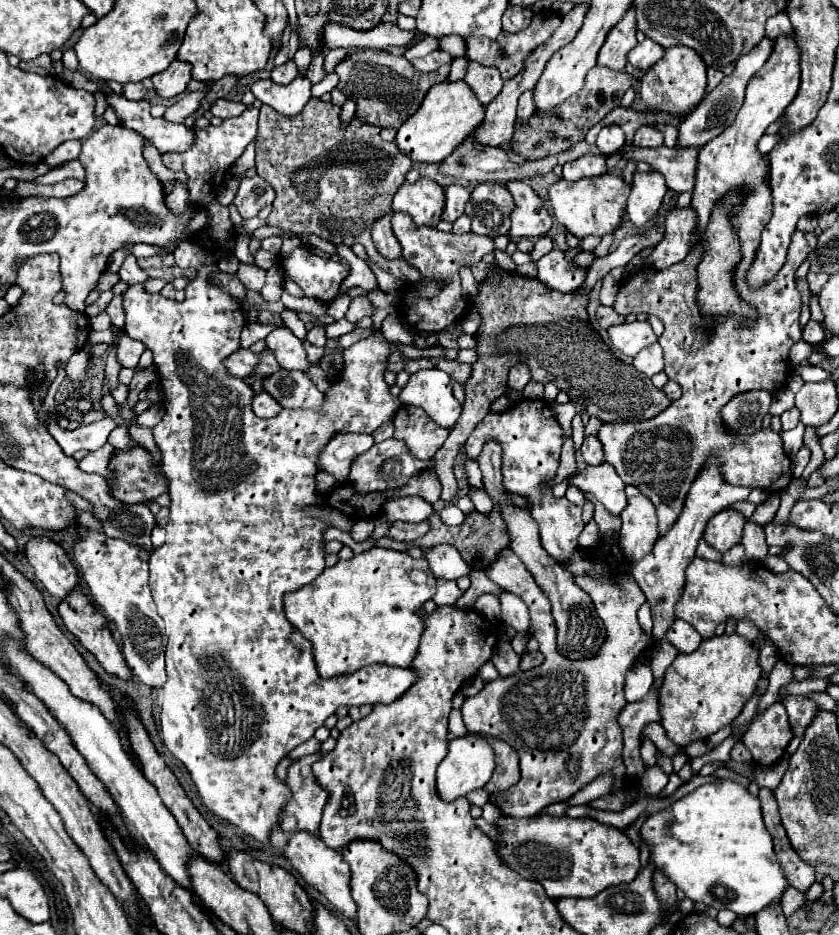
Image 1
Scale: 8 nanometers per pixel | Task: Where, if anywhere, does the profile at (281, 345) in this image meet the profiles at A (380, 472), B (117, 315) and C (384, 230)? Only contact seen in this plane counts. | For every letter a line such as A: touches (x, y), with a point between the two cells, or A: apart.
A: apart
B: apart
C: apart

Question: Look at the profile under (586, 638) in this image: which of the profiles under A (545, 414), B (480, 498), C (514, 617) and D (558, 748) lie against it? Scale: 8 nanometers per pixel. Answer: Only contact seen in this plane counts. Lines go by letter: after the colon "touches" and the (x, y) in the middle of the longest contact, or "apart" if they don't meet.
A: touches (500, 462)
B: touches (489, 496)
C: apart
D: touches (552, 614)

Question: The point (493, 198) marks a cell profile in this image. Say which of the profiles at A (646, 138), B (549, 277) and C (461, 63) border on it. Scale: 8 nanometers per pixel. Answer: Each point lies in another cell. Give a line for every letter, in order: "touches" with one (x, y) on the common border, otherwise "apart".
A: apart
B: apart
C: apart

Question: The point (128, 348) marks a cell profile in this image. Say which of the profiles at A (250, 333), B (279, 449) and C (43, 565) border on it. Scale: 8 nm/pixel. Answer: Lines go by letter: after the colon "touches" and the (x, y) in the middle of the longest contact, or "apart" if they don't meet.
A: apart
B: touches (134, 338)
C: apart

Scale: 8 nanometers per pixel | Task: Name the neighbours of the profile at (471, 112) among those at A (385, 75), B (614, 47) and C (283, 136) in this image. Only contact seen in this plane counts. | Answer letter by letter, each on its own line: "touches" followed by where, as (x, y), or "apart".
A: touches (420, 103)
B: apart
C: touches (403, 152)

